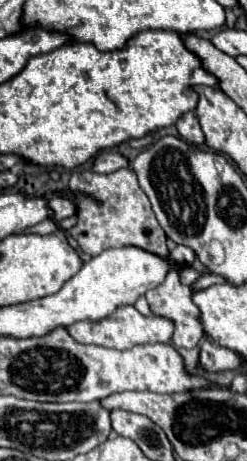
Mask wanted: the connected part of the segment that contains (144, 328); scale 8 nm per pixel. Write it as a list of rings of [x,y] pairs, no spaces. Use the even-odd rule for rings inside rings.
[[[119,307],[113,315],[107,319],[101,319],[97,323],[73,323],[67,327],[69,335],[85,345],[101,345],[101,347],[111,347],[111,349],[131,349],[135,345],[145,345],[145,343],[167,343],[173,337],[173,323],[165,317],[143,317],[135,307]]]

